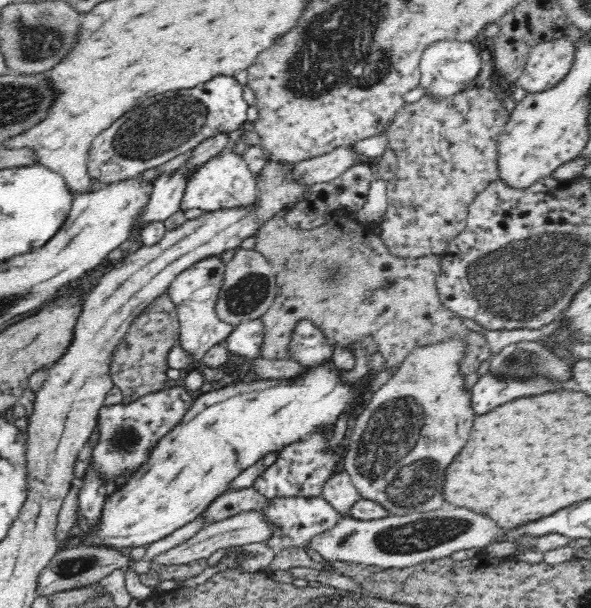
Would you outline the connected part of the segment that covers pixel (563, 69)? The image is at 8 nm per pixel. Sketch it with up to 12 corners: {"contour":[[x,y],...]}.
{"contour":[[565,36],[530,49],[515,86],[541,92],[574,64]]}

